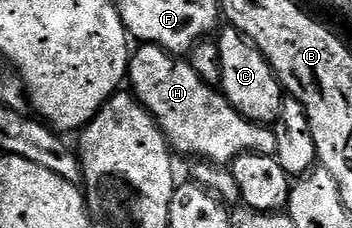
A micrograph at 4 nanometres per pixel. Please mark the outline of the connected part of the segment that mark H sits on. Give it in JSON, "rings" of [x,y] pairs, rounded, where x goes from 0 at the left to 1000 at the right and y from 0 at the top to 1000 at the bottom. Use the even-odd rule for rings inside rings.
{"rings":[[[401,193],[375,224],[361,360],[364,373],[378,373],[378,425],[418,474],[423,504],[446,531],[446,557],[469,583],[469,618],[506,680],[551,675],[545,689],[560,702],[659,719],[685,675],[778,684],[787,671],[781,596],[767,557],[739,553],[733,535],[702,526],[688,500],[668,491],[668,474],[639,434],[625,390],[591,377],[560,329],[554,298],[537,289],[534,268],[483,237],[457,202]]]}

